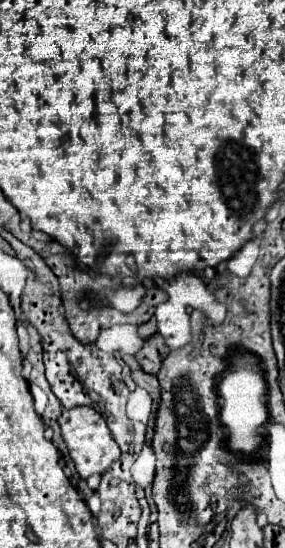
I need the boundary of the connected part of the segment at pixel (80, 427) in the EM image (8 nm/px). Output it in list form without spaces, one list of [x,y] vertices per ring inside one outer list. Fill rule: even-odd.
[[[93,408],[63,410],[63,414],[59,416],[59,426],[61,426],[61,436],[69,448],[69,456],[75,462],[75,470],[83,480],[87,480],[91,474],[103,474],[109,466],[113,466],[119,460],[121,456],[119,446],[113,440],[105,424],[105,418],[97,410]]]

